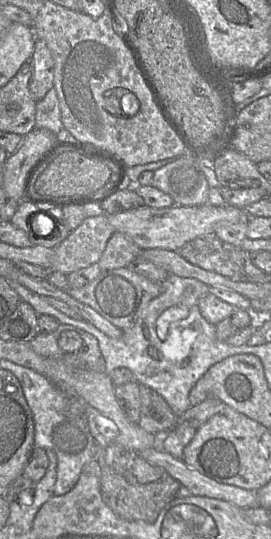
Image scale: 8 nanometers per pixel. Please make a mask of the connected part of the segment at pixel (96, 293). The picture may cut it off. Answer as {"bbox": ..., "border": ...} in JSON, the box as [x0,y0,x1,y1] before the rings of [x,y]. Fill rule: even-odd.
{"bbox":[46,267,162,330],"border":[[[128,267],[102,271],[94,280],[79,288],[71,288],[68,276],[55,270],[49,270],[46,280],[81,303],[90,306],[109,322],[123,330],[131,328],[147,304],[162,292],[162,282],[149,280]]]}

